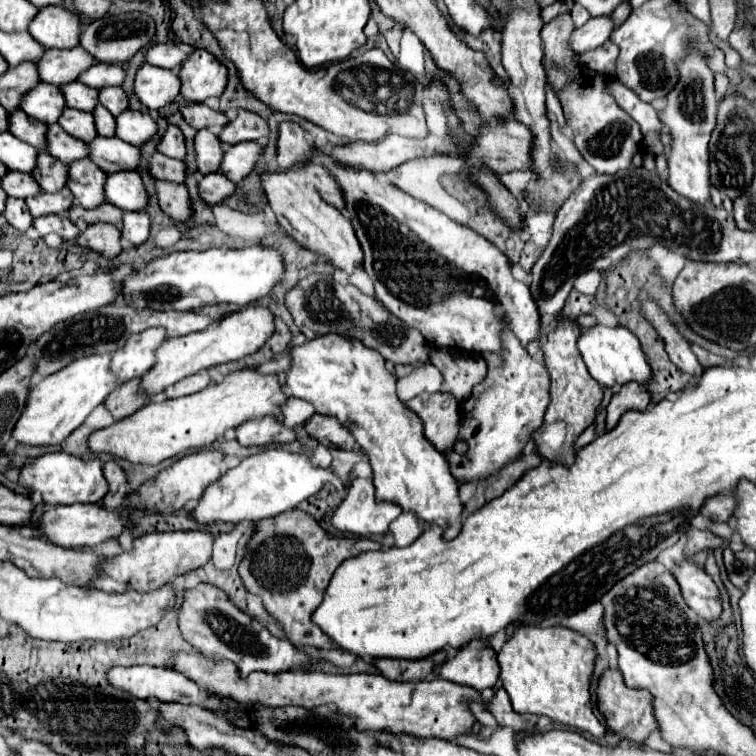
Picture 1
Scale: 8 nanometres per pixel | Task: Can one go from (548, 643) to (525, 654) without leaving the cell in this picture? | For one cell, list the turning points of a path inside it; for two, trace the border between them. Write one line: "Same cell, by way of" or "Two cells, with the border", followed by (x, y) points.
Same cell, by way of (542, 641), (535, 647)

